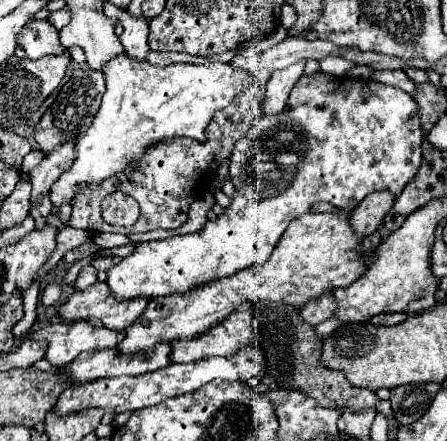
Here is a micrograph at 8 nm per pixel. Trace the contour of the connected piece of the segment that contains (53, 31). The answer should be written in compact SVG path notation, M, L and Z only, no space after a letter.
M49 20L29 22L17 38L17 44L23 46L31 60L39 60L49 54L63 54L65 48L59 40L59 30Z

